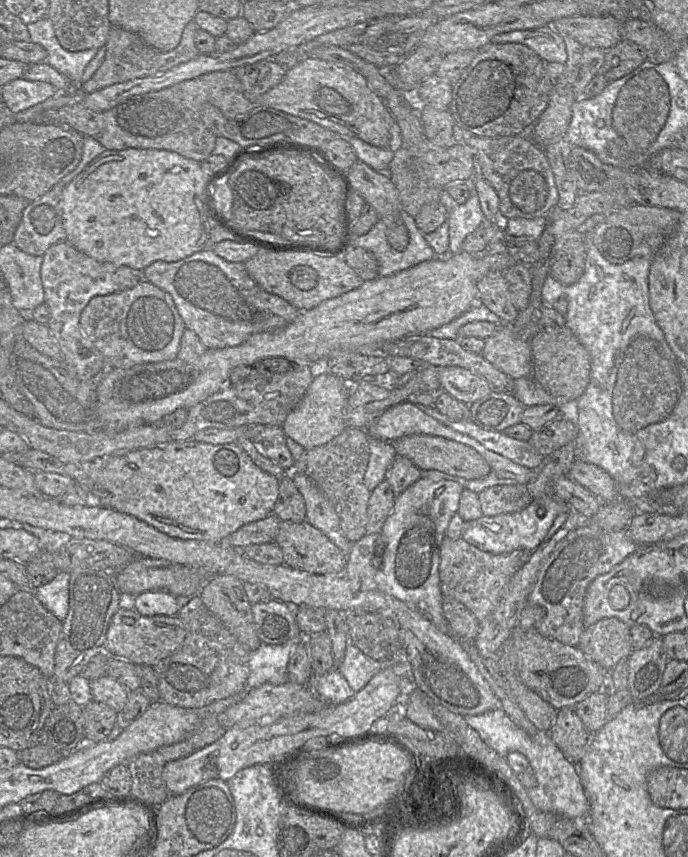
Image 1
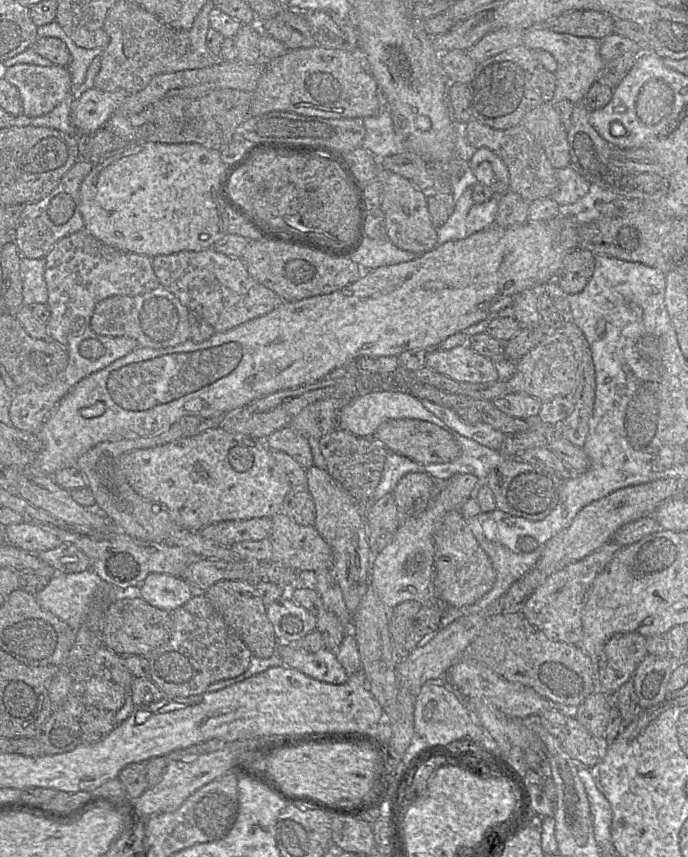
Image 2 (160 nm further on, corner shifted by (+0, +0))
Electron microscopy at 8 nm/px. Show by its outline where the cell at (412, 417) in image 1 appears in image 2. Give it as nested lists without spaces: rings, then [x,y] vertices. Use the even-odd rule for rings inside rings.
[[[372,391],[352,399],[339,413],[338,429],[345,430],[356,436],[372,438],[378,426],[390,419],[416,419],[426,422],[437,422],[440,419],[429,412],[420,399],[399,391]]]

